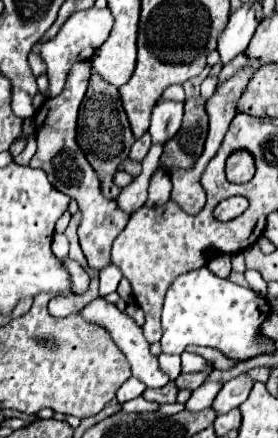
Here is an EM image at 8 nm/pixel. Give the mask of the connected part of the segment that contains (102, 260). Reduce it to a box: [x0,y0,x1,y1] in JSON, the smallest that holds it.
[30,62,128,270]

